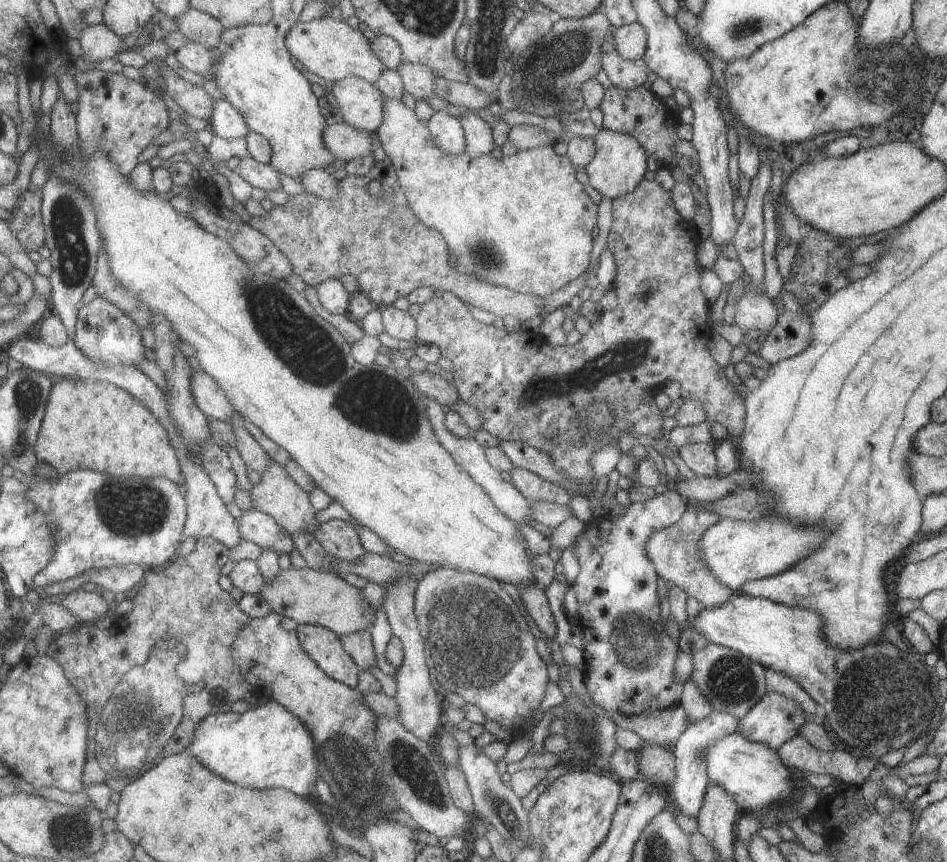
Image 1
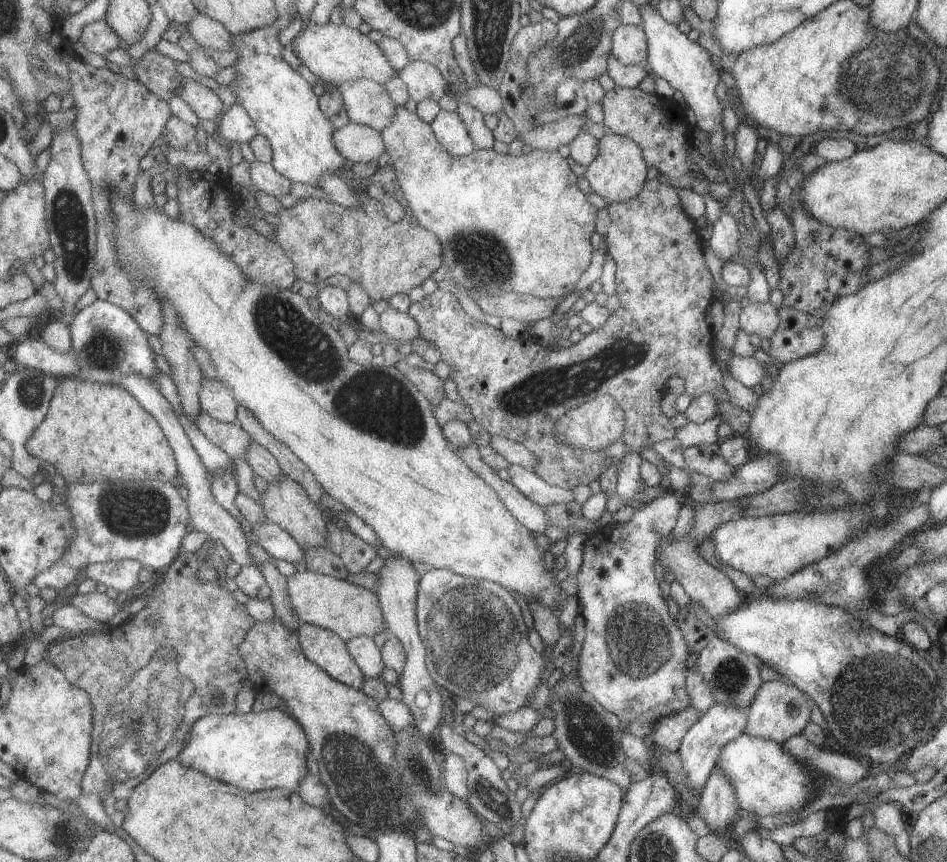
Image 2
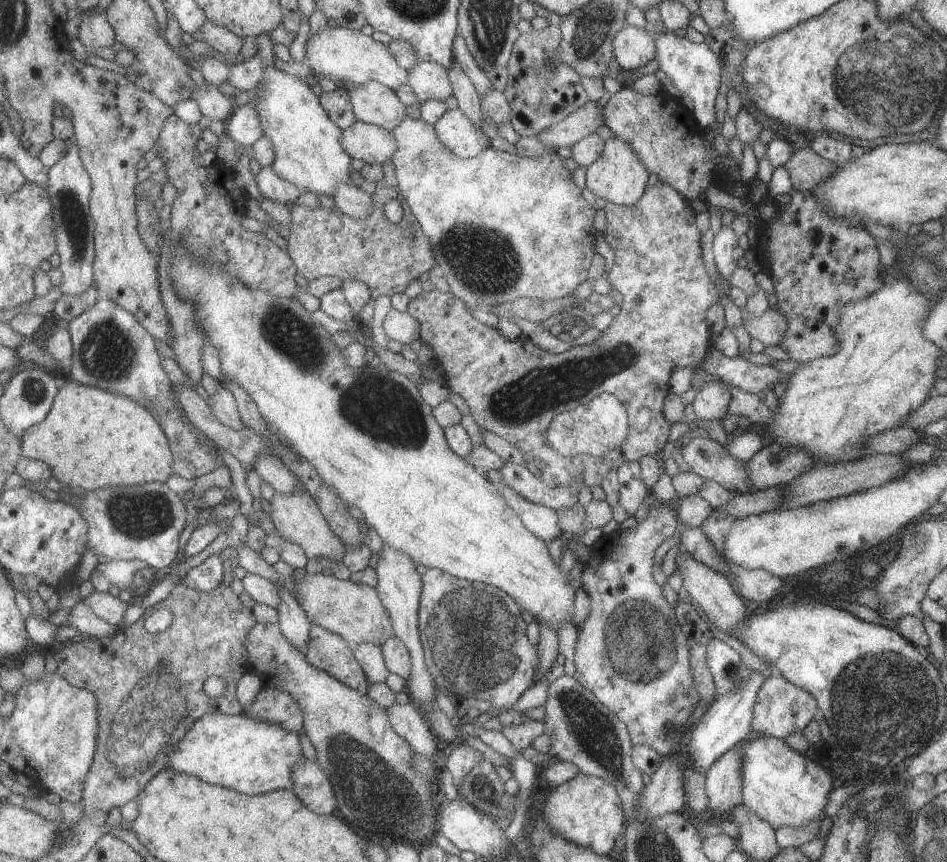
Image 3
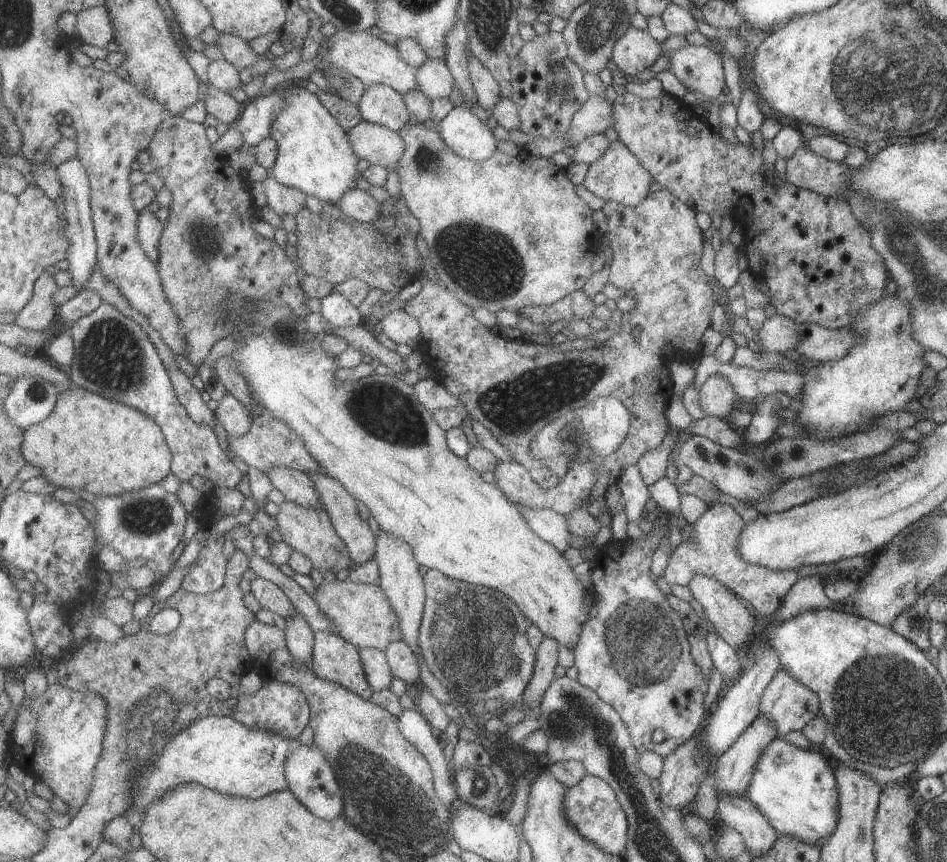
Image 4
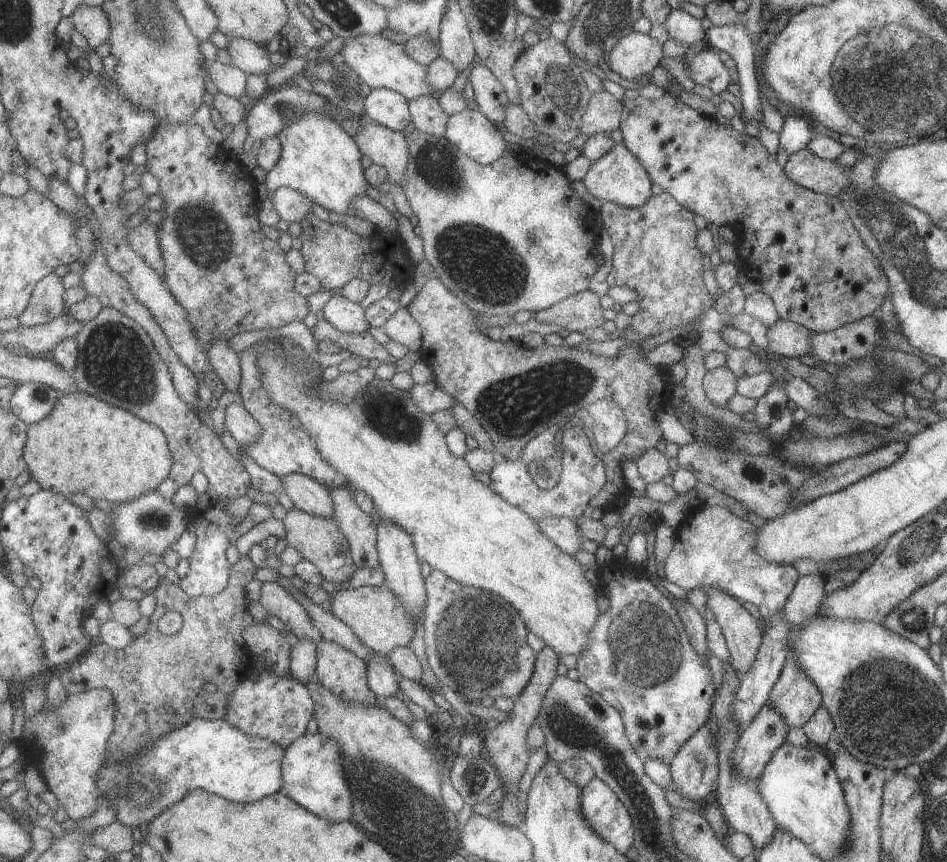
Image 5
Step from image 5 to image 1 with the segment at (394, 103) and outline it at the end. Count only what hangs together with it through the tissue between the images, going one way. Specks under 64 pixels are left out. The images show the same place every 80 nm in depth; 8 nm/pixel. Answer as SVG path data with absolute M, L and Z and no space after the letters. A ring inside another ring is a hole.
M346 77L330 85L344 121L357 129L374 133L384 122L384 99L378 87L365 78Z

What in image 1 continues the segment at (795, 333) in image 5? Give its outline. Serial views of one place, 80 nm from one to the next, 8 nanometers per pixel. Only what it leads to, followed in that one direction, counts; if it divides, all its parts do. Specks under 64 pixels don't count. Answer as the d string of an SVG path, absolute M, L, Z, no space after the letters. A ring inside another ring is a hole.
M748 288L737 300L735 322L744 332L754 329L768 333L778 317L778 310L767 295L759 295Z

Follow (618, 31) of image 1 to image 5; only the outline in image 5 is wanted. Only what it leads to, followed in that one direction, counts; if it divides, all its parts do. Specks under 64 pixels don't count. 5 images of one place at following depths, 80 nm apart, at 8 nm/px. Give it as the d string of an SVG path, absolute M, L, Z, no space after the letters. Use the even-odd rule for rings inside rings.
M633 30L612 47L607 63L622 78L634 80L650 74L664 57L662 43Z

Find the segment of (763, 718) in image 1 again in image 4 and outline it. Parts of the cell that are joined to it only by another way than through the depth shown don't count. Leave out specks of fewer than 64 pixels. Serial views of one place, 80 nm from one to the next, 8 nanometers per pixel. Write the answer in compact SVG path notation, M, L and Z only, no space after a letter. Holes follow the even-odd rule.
M784 667L769 682L760 699L759 714L776 725L779 736L790 731L802 731L803 728L821 712L818 695L805 684L797 681Z

